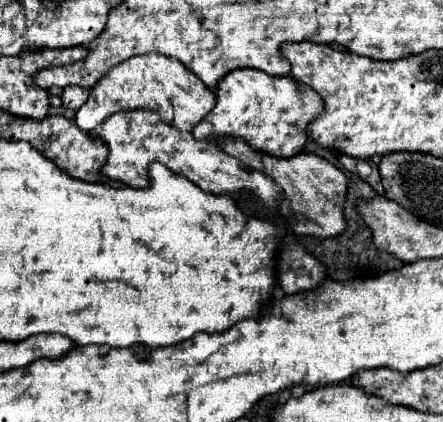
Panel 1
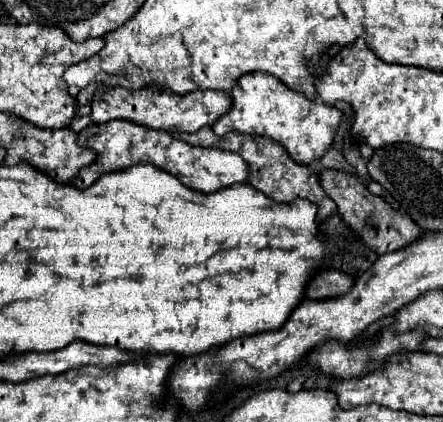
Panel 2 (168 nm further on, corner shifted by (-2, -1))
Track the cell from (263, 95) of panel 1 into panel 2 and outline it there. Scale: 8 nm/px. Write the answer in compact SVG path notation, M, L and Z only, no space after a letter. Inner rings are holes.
M254 72L252 76L240 76L240 84L232 88L232 108L226 112L226 116L220 116L220 120L212 124L212 130L218 136L232 130L240 134L268 136L282 144L298 164L312 164L322 158L326 148L332 144L340 118L342 112L338 108L300 96L286 84L280 84L280 80L274 76Z

